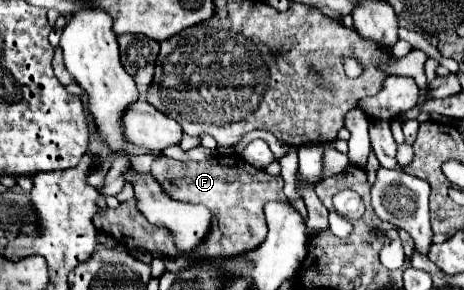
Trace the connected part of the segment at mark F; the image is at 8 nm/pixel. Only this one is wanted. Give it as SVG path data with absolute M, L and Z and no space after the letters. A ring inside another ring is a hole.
M239 155L213 157L209 161L187 161L177 163L175 159L163 157L161 167L153 167L153 175L165 191L187 203L201 203L211 209L213 225L205 239L205 251L209 257L237 257L253 251L267 237L267 223L263 207L269 201L285 201L283 197L283 177L269 175L263 169L255 169Z

